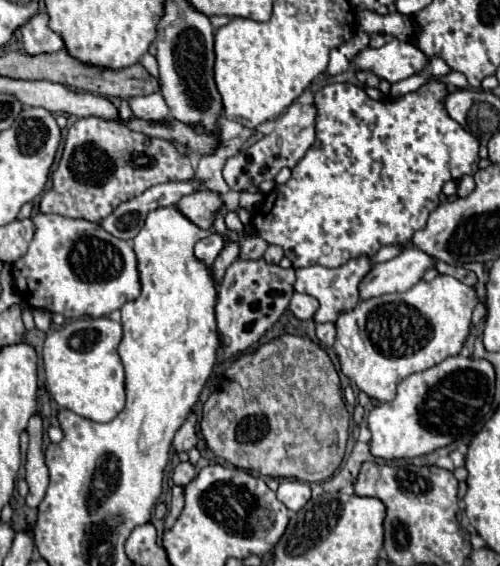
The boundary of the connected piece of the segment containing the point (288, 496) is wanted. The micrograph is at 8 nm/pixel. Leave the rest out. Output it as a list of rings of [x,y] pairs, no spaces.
[[[283,480],[277,488],[277,498],[293,512],[301,510],[309,498],[311,498],[311,488],[305,482],[299,480]]]

